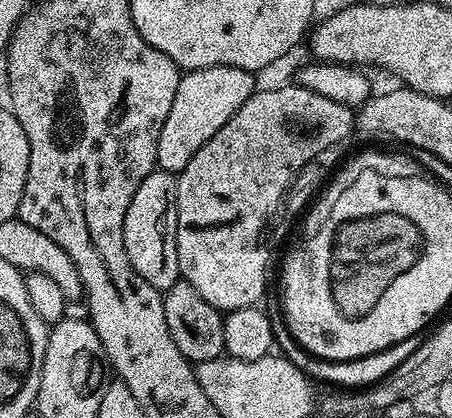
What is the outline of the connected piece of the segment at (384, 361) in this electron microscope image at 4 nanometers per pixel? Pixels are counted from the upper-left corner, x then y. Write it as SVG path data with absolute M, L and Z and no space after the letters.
M281 315L271 316L270 322L272 323L274 344L281 356L288 358L301 373L305 373L307 377L315 382L327 381L330 385L347 385L350 391L357 390L359 387L374 386L378 381L385 379L386 375L393 371L394 368L400 367L404 359L407 359L408 355L412 355L420 347L424 338L422 333L413 333L408 335L408 339L400 339L400 343L396 343L387 349L376 351L372 355L364 355L363 357L348 359L347 361L329 361L323 357L316 357L313 353L306 352L302 344L291 335L285 317Z

